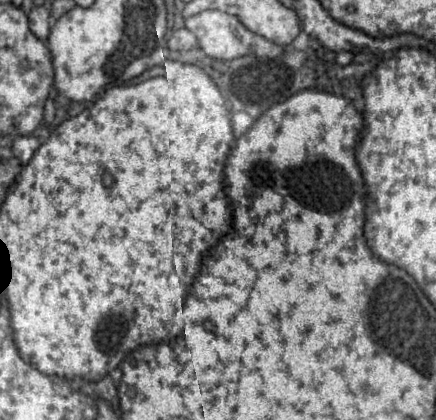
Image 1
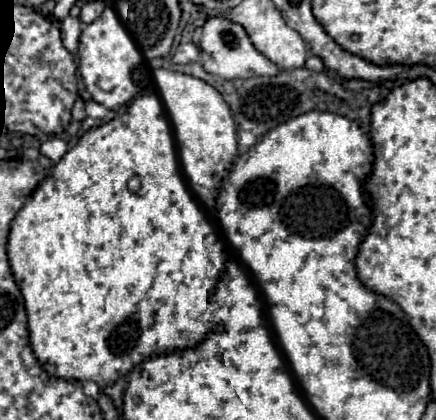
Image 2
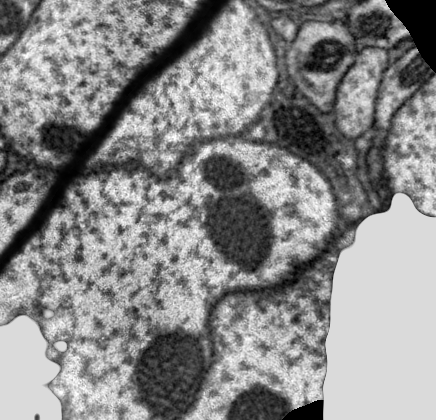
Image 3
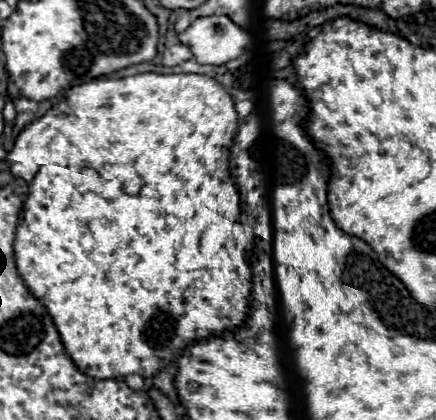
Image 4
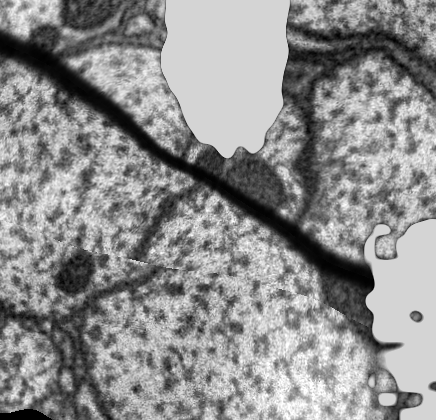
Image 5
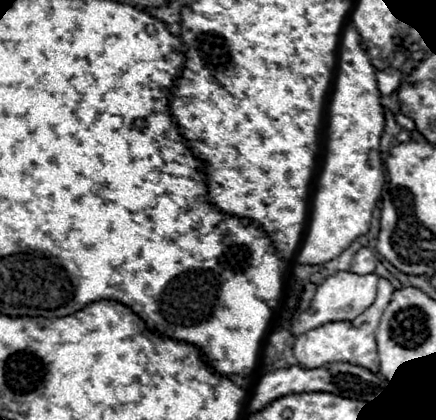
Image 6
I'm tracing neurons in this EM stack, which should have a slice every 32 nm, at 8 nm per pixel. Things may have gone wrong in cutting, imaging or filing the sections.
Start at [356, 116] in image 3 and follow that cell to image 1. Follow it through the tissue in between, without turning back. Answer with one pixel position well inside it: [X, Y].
[253, 2]

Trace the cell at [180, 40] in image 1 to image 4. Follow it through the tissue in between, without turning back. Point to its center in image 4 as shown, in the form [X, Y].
[176, 55]

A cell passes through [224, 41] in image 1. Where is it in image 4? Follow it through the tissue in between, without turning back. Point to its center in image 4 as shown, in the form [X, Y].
[215, 40]

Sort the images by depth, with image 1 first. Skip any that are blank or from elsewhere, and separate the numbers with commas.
1, 6, 4, 2, 5, 3

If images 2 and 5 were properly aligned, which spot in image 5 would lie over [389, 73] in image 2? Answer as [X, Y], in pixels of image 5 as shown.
[338, 44]

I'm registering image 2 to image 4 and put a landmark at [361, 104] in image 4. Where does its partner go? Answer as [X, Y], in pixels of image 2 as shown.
[412, 165]

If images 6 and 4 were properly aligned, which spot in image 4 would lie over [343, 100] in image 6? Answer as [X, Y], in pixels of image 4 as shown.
[77, 183]

